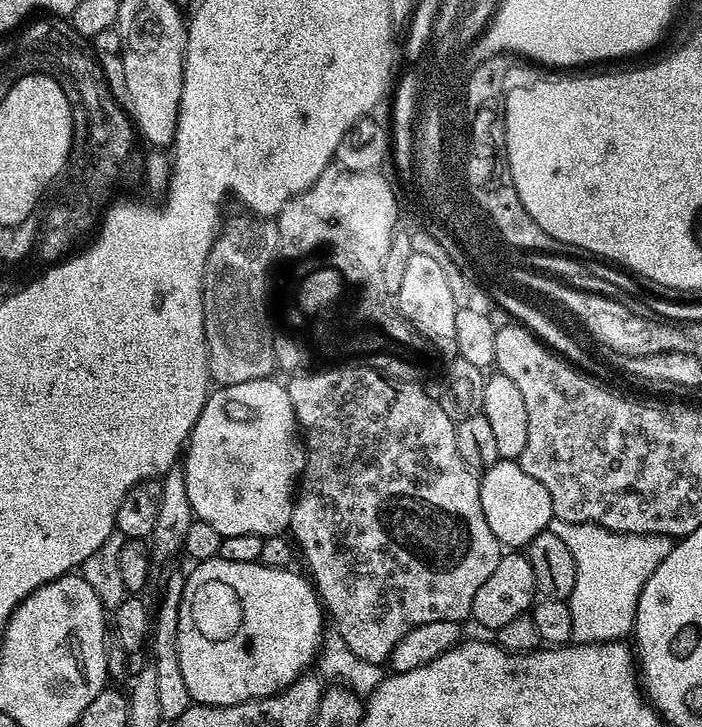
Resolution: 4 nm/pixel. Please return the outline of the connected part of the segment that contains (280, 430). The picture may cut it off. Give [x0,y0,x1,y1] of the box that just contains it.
[182,378,304,538]

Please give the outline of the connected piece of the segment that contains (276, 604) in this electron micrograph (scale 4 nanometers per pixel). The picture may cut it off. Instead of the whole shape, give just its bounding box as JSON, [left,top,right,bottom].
[176,559,326,706]

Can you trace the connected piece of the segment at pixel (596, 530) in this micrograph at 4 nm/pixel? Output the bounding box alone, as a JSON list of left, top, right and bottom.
[550,519,673,644]

